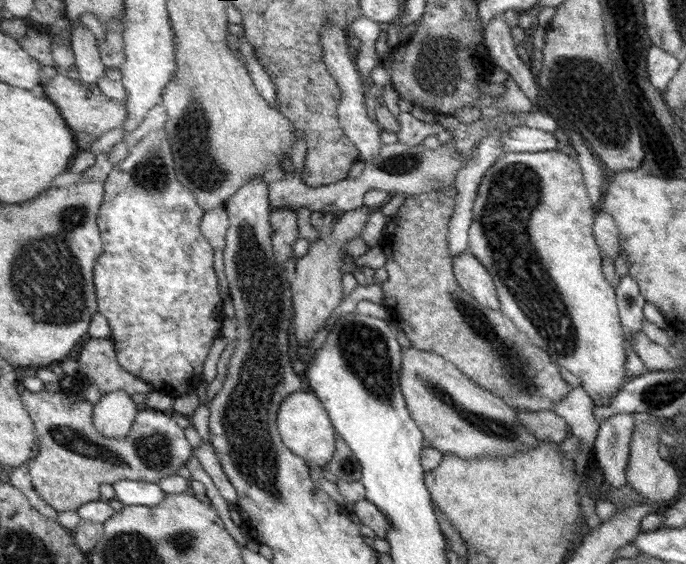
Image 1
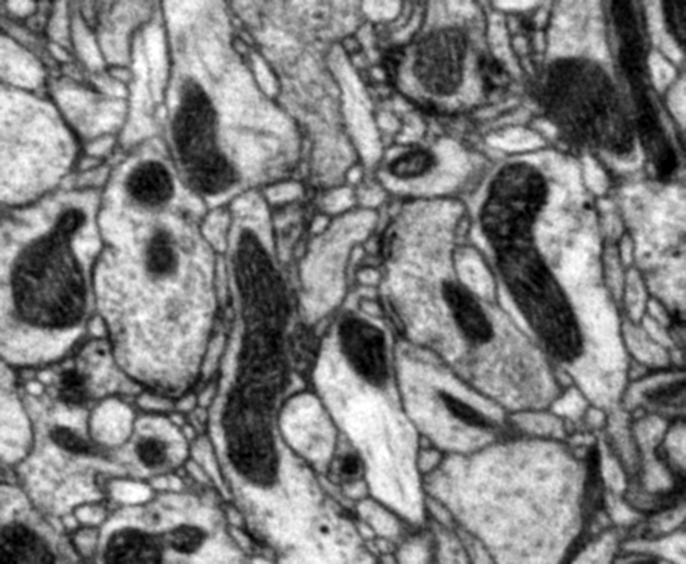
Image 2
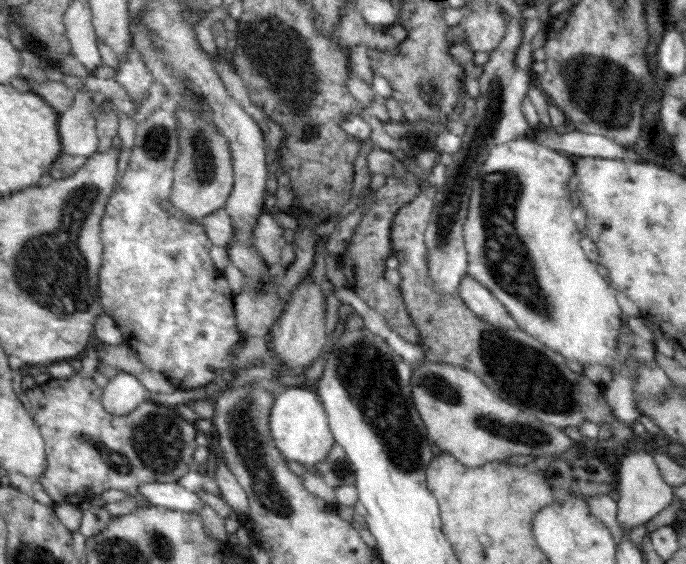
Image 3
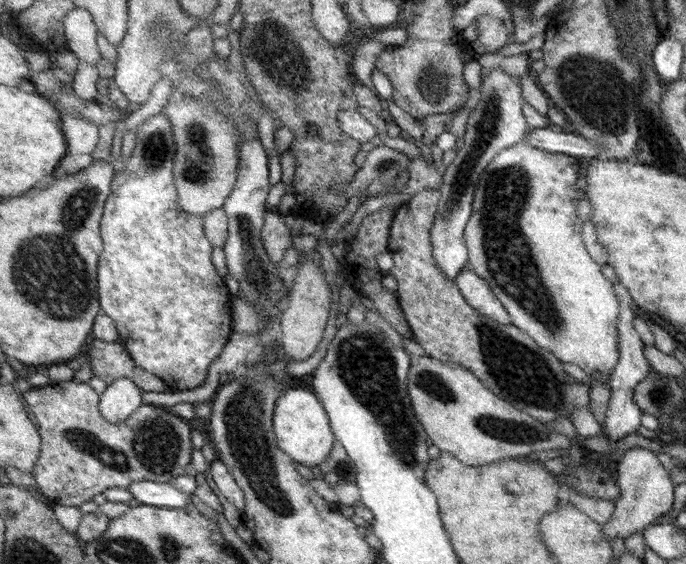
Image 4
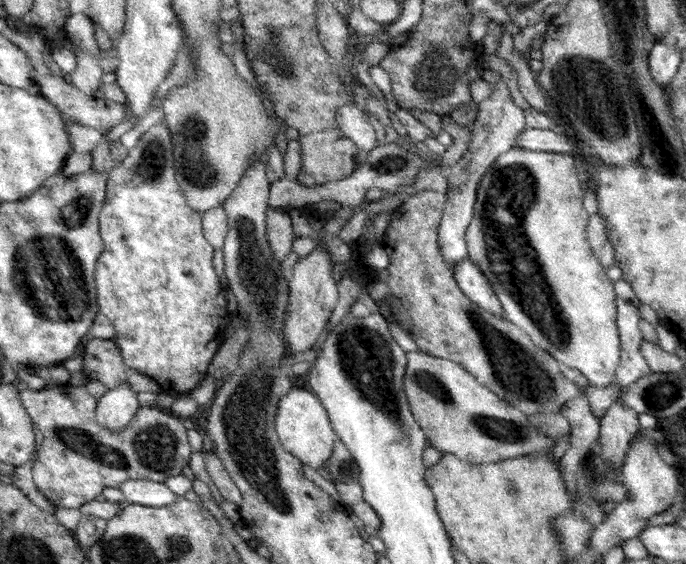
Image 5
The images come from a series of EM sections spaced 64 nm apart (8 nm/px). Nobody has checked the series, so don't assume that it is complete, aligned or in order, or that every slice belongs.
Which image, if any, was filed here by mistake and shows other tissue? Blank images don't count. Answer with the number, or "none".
none

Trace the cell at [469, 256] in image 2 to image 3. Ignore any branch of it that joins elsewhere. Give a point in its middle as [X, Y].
[483, 303]

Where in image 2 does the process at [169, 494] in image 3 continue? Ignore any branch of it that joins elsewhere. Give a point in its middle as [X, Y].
[120, 492]

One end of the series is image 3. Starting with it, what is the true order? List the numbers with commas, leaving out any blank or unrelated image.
3, 4, 5, 1, 2

